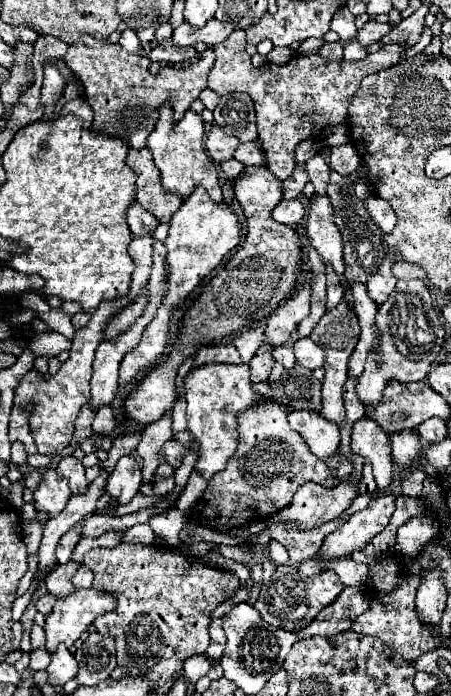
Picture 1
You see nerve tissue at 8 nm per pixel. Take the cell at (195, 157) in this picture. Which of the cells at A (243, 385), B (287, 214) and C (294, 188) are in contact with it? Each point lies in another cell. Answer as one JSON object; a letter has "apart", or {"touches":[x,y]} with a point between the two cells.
{"A":"apart","B":"apart","C":"apart"}

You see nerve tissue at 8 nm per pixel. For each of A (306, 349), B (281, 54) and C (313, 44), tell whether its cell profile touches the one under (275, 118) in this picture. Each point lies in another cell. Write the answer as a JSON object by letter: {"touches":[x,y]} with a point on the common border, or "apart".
{"A":"apart","B":{"touches":[281,64]},"C":{"touches":[305,54]}}

